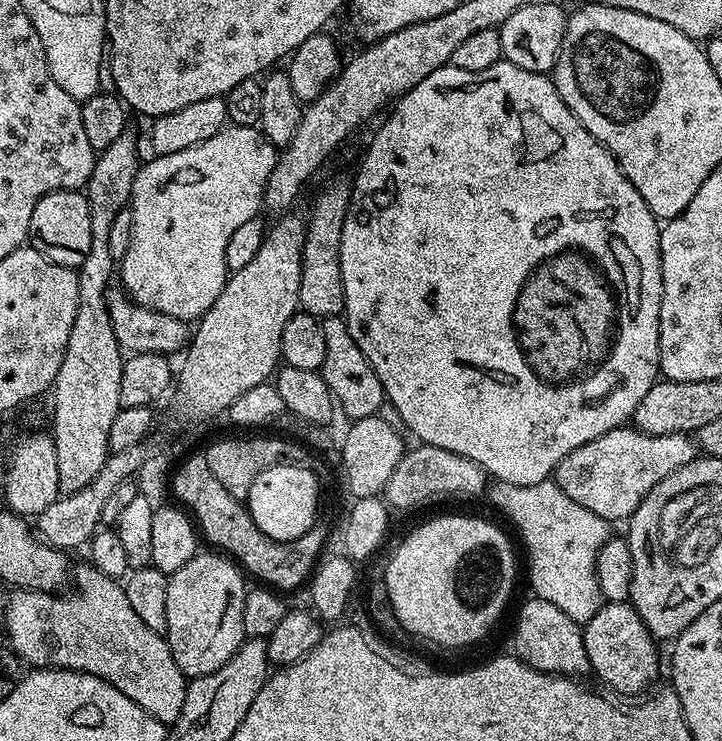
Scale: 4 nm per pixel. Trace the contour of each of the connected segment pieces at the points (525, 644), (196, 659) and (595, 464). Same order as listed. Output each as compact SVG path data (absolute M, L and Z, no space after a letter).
M539 598L531 599L521 606L516 616L516 629L512 632L515 655L537 672L550 672L569 678L580 674L576 672L587 673L589 666L581 625L566 618L558 606Z
M207 551L190 558L182 570L171 573L166 586L166 630L163 635L185 678L222 670L246 639L242 626L245 573L229 557Z
M621 426L594 438L594 442L586 442L586 446L578 446L578 450L570 450L570 454L556 464L554 479L562 494L574 498L578 506L586 506L586 510L606 521L624 522L666 474L682 470L682 466L697 456L698 445L687 432L655 436L635 426Z

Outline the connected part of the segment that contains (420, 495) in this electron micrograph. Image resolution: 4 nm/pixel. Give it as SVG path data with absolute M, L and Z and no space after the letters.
M417 443L416 448L409 447L403 458L394 466L394 474L386 482L382 496L389 509L416 508L419 504L427 502L431 496L481 496L486 492L486 473L479 464L475 464L470 458L462 454L454 454L450 450L442 450L442 446L430 446L429 444Z

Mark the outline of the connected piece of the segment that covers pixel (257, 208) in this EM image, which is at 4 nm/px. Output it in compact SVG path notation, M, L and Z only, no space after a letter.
M232 124L214 134L214 138L206 138L206 142L190 146L190 150L178 150L165 156L153 155L149 164L148 161L141 163L134 178L130 201L134 234L130 238L130 250L126 250L126 258L118 264L118 280L124 283L123 291L139 307L152 308L179 320L199 321L206 310L214 306L228 281L226 242L230 242L230 234L234 234L238 226L261 215L266 182L274 170L277 155L278 150L259 127Z

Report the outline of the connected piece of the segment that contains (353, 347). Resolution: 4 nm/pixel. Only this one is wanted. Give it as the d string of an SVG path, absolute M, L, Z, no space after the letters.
M328 318L323 321L323 326L326 338L326 358L318 371L324 377L339 411L341 408L348 415L349 421L377 415L381 411L380 407L385 407L386 404L384 387L378 374L374 374L366 354L358 350L358 342L354 342L347 322L342 318Z

